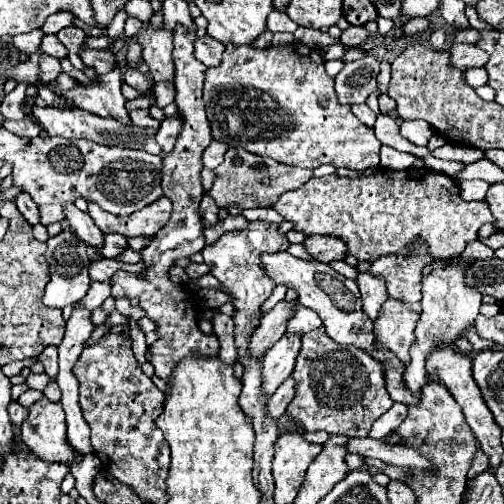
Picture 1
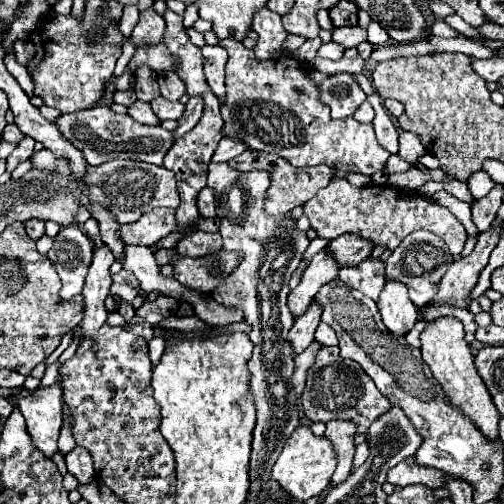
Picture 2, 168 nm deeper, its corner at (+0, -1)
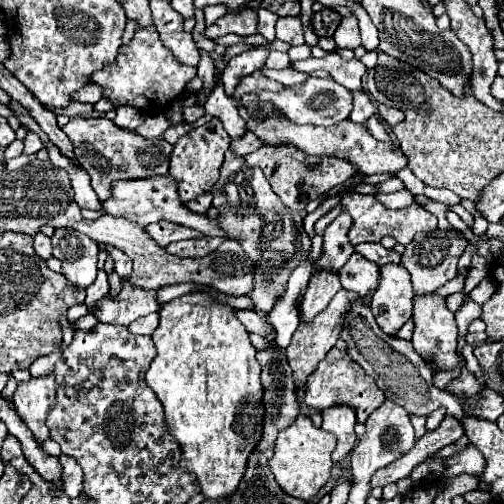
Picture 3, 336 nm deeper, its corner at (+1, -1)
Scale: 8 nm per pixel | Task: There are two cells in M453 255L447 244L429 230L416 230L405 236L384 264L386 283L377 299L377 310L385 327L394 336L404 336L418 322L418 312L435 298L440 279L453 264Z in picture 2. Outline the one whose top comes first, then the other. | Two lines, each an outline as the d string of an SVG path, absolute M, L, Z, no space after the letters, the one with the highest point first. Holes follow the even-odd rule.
M416 230L405 236L399 247L393 250L384 264L386 279L396 279L408 289L411 302L420 310L435 298L440 279L444 277L448 267L453 264L453 255L447 244L429 230Z
M386 279L376 304L385 327L396 337L409 333L418 322L419 309L411 302L407 287L396 279Z

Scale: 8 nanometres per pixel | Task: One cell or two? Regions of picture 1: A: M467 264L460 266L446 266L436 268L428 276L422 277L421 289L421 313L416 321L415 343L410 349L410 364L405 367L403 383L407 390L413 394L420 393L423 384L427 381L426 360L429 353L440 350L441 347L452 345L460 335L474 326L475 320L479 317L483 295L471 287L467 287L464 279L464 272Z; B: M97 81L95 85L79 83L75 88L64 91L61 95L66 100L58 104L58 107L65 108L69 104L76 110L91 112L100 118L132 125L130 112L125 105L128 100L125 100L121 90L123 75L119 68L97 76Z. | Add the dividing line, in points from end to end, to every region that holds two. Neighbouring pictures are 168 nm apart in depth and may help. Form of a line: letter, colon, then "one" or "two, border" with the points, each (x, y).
A: one
B: one

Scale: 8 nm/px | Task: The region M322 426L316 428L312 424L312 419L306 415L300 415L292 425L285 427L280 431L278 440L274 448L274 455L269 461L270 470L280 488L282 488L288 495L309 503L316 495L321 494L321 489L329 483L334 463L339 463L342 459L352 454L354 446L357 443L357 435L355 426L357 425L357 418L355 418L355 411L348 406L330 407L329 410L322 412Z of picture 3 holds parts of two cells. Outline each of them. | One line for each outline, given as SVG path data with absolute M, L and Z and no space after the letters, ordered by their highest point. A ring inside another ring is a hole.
M335 406L322 412L321 415L321 429L331 433L337 439L337 446L333 451L332 459L334 463L339 463L338 461L342 461L352 454L357 443L355 411L348 406Z
M301 414L292 425L280 431L274 455L269 461L270 470L280 488L288 495L309 503L329 483L334 465L332 455L336 446L334 435L316 428L310 417Z

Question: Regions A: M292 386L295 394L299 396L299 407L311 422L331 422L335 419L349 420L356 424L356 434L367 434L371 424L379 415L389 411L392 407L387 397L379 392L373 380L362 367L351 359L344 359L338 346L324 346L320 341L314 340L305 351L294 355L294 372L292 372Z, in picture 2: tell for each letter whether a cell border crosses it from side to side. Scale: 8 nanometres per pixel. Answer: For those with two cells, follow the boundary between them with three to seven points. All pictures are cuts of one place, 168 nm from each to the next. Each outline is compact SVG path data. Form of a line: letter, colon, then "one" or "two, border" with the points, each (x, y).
A: two, border (323, 345), (317, 351), (314, 363), (306, 373), (305, 384), (300, 396)

